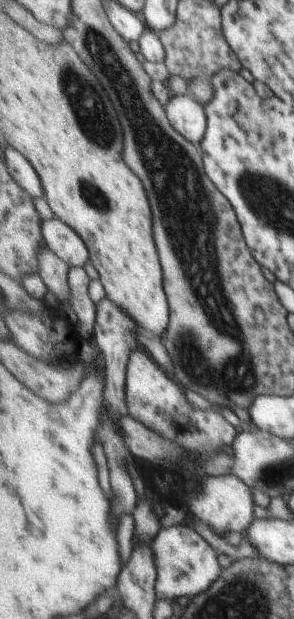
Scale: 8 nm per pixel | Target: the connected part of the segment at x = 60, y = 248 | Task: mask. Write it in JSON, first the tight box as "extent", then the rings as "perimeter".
{"extent":[43,216,91,267],"perimeter":[[[56,216],[43,223],[43,239],[52,252],[70,267],[86,266],[90,260],[91,254],[84,239]]]}

